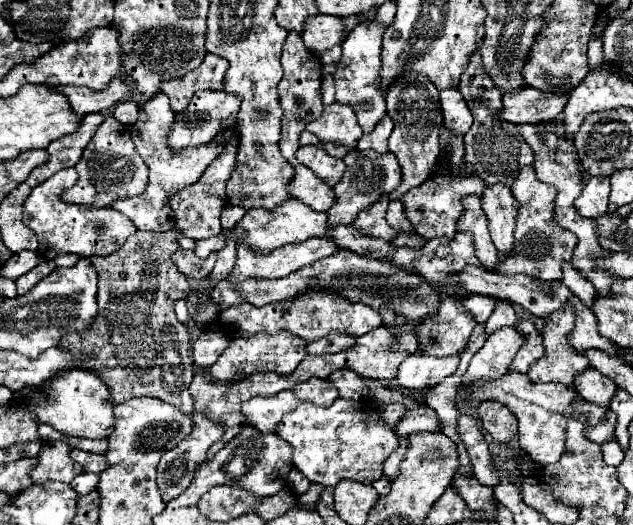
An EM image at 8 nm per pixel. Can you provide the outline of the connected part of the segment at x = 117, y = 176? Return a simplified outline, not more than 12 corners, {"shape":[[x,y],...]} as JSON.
{"shape":[[114,116],[74,166],[68,204],[138,196],[148,168]]}

